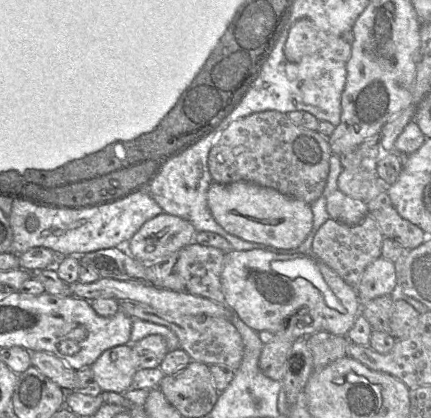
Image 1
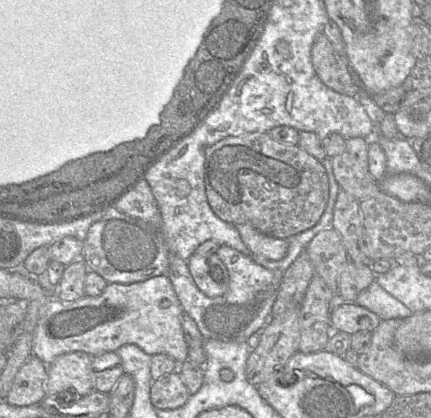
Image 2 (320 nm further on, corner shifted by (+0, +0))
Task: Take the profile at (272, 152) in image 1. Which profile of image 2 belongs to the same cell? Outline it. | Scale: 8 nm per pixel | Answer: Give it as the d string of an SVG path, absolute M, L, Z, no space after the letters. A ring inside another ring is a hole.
M268 133L229 136L212 145L206 153L204 185L208 203L220 219L233 225L250 224L266 235L283 239L316 225L329 199L328 176L321 161L298 145L275 141Z

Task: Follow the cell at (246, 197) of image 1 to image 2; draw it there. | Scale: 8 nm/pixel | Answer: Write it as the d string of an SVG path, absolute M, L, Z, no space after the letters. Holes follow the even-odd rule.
M250 224L234 225L244 244L255 254L269 260L281 260L288 251L288 242L283 238L266 235Z

